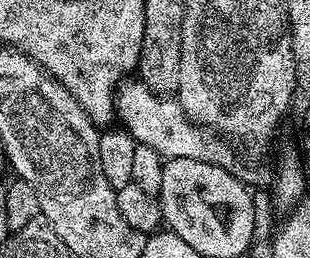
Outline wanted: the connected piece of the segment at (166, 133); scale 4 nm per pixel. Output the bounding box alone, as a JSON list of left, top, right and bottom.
[115,81,237,170]

